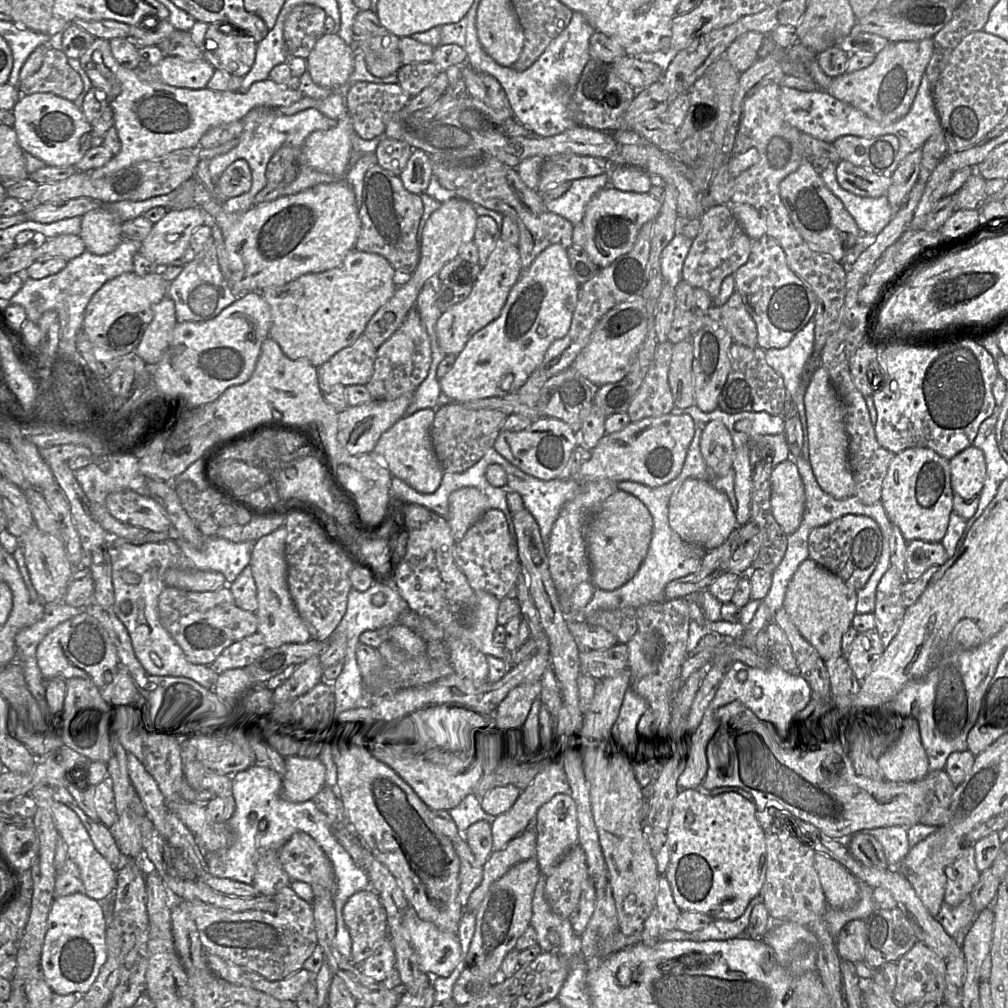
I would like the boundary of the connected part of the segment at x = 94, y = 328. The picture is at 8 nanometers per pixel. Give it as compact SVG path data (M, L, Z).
M160 270L154 273L148 274L146 276L139 276L133 271L133 272L123 273L111 280L108 280L97 292L94 293L94 295L91 297L90 301L87 304L81 330L82 332L84 332L84 334L86 334L86 336L94 346L94 354L99 361L109 361L116 357L121 357L132 351L135 351L136 347L138 346L138 344L140 343L143 337L143 334L147 326L153 319L153 315L154 315L153 310L155 305L158 304L164 297L168 295L168 286L169 286L169 282L167 282L163 278Z

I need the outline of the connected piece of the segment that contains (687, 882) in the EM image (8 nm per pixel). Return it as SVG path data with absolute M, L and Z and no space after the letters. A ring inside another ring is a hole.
M692 787L680 792L672 810L672 815L666 835L670 847L670 862L664 876L668 879L675 903L681 911L699 912L706 914L712 920L729 920L733 921L739 918L746 910L750 901L761 894L767 869L767 851L765 842L765 831L761 828L756 818L756 805L735 792L722 792L716 795L704 794L696 787Z

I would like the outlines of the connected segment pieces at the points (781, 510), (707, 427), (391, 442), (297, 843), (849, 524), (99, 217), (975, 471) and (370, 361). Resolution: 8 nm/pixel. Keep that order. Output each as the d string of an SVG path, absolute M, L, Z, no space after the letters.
M793 458L779 463L771 472L772 514L783 532L793 534L801 524L805 491Z
M715 420L704 425L700 450L707 467L717 477L724 477L733 469L734 444L722 422Z
M422 409L412 415L404 415L378 440L373 453L384 459L385 466L393 477L404 481L422 494L432 494L440 486L444 470L433 449L430 427L435 418L435 409Z
M298 832L282 847L279 860L292 881L309 884L314 898L335 896L336 878L328 857L307 833Z
M844 515L831 523L811 530L808 537L809 558L839 576L856 592L862 589L873 573L881 556L882 533L868 516Z
M100 204L81 217L80 237L86 250L96 255L111 253L122 242L124 220L108 205Z
M971 445L949 460L953 511L963 520L976 512L986 478L982 451Z
M363 333L350 346L337 352L317 368L319 387L324 392L337 384L366 385L373 374L377 349Z

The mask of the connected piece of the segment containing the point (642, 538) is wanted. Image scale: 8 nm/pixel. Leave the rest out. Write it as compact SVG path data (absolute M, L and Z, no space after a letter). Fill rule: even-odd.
M622 490L609 496L585 525L591 582L595 588L611 591L630 580L646 557L652 533L652 516L638 498Z

